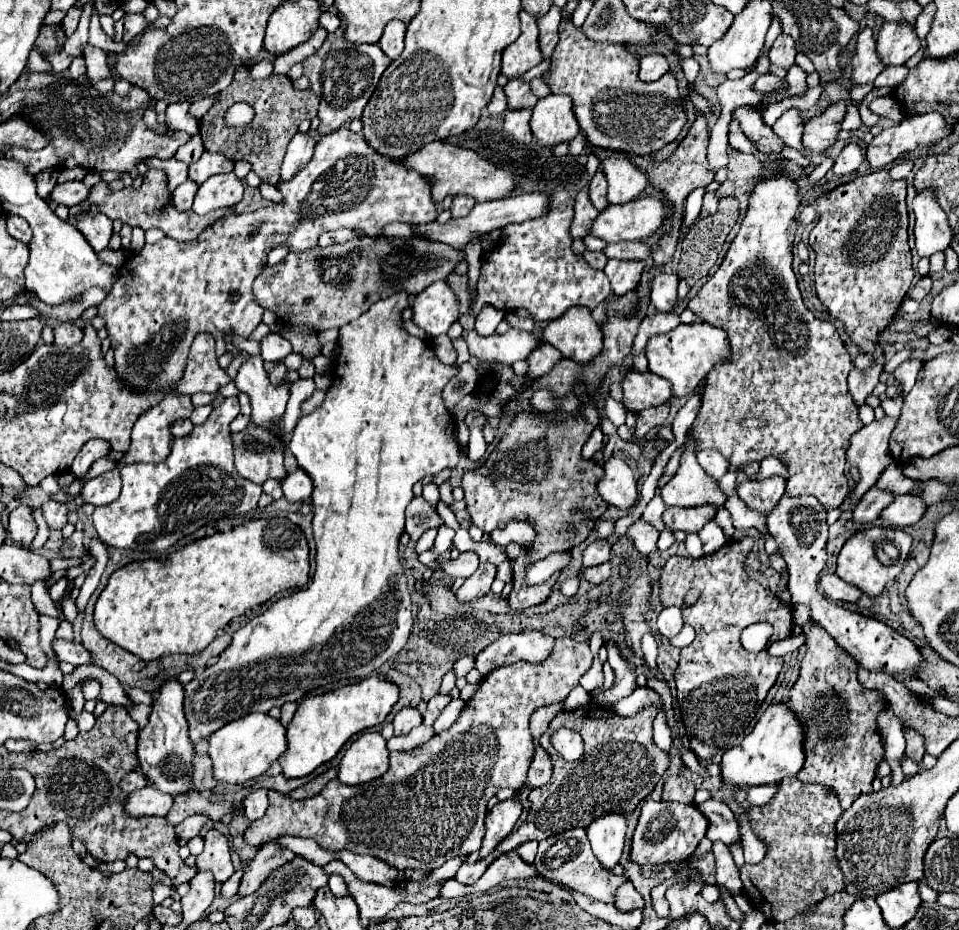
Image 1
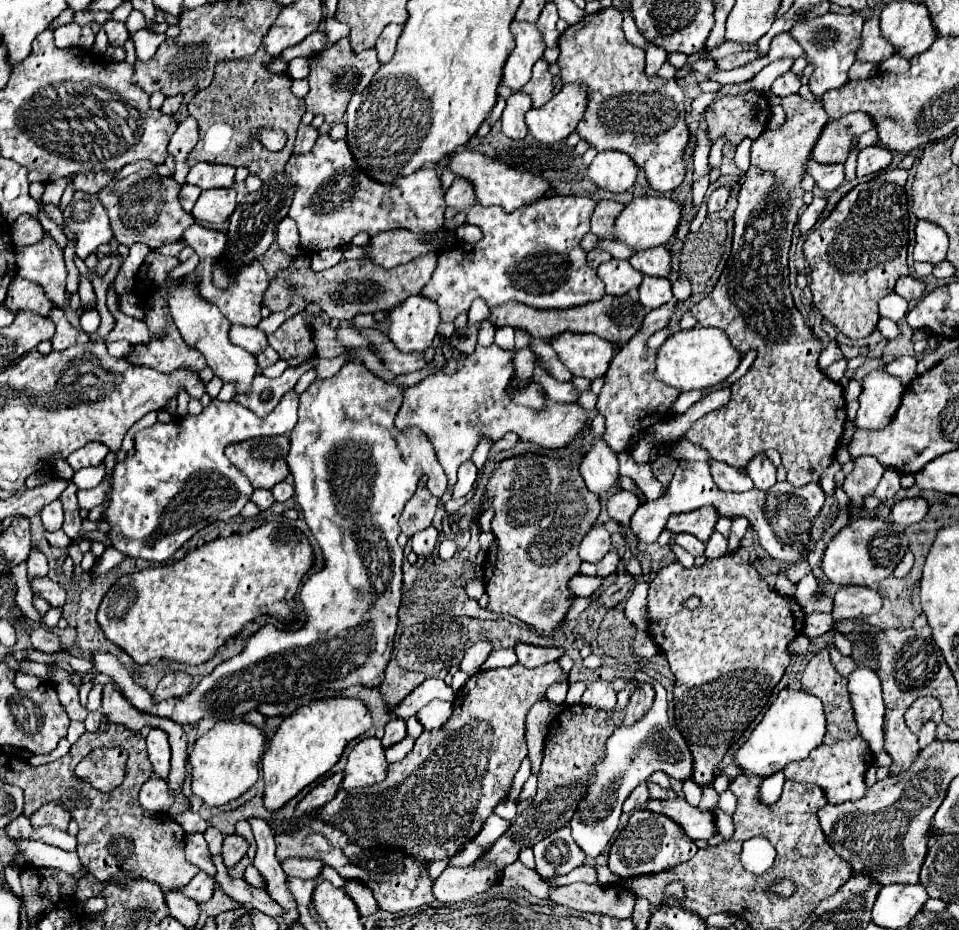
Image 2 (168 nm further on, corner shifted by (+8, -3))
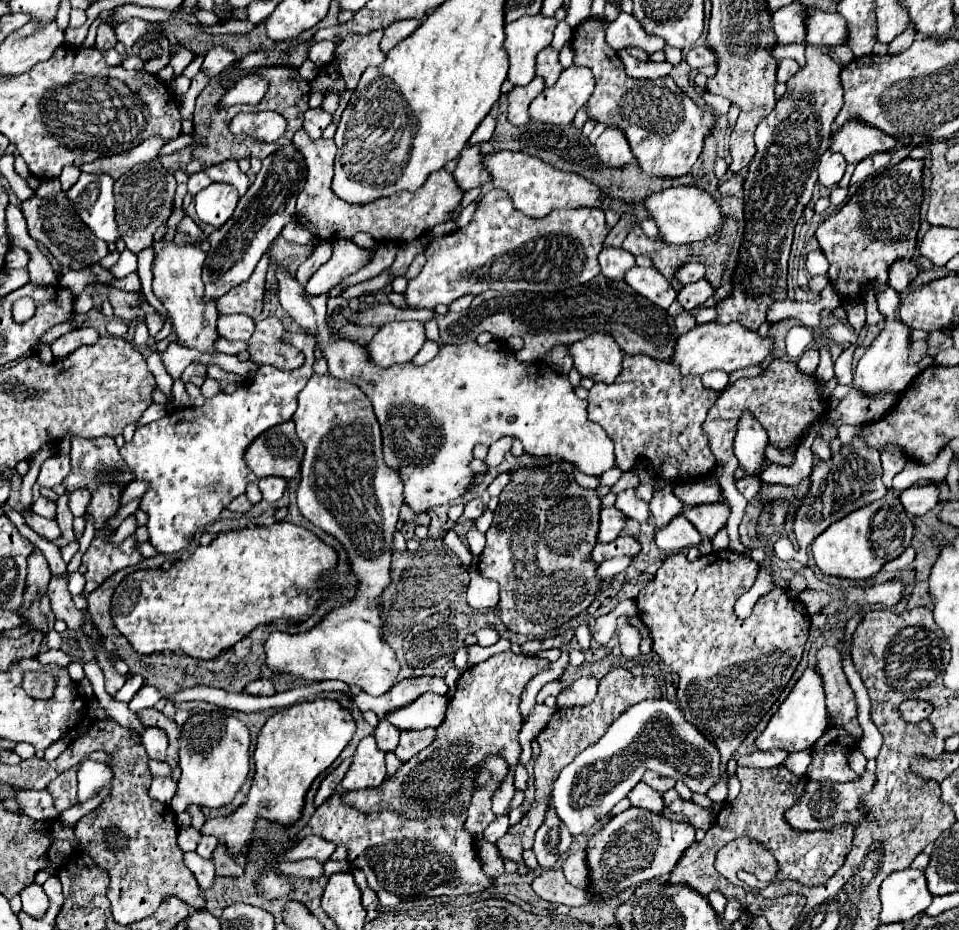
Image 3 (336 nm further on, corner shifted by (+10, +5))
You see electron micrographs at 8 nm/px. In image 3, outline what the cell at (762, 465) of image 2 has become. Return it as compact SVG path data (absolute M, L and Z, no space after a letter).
M743 414L737 436L735 436L735 456L739 460L739 466L749 476L759 476L765 466L765 448L769 444L765 428L751 416Z

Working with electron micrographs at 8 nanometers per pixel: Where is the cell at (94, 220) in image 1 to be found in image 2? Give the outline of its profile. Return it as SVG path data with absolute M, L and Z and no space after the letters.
M75 192L69 206L63 210L65 226L77 236L77 256L85 258L97 252L99 246L109 244L113 238L107 212L99 202L99 196Z

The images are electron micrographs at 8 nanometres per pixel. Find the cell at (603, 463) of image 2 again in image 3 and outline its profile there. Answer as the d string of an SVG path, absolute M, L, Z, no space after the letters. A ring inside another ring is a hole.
M279 270L277 280L279 280L281 306L303 330L307 330L315 338L317 346L325 354L325 360L329 362L329 372L335 378L357 384L373 402L373 410L383 432L385 462L387 466L399 470L405 484L403 492L405 502L415 512L449 504L461 494L465 494L473 476L473 472L467 468L467 464L473 460L471 456L473 446L477 444L491 446L501 436L517 436L523 442L527 454L563 458L575 464L583 474L599 476L615 466L615 452L611 438L605 434L605 430L599 424L587 418L587 400L575 396L573 386L565 374L559 374L546 364L543 364L543 368L549 368L549 372L546 369L539 372L535 364L519 366L515 356L509 350L505 350L499 342L489 342L481 346L475 340L469 340L467 344L441 346L439 354L423 366L413 366L407 362L389 368L379 368L371 360L365 344L339 336L337 330L327 326L327 300L329 300L327 294L309 296L305 286L299 284L295 278L291 278L285 270ZM433 424L437 426L441 436L433 436Z

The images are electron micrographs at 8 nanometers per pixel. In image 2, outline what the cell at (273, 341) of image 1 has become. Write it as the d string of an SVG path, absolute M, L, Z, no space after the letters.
M231 324L229 340L233 340L233 344L245 348L251 354L255 354L255 352L259 352L259 350L263 350L267 346L267 336L259 328L237 326L237 324Z

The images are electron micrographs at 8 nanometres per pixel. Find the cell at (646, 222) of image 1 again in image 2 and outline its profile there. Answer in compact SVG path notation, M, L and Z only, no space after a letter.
M641 196L635 198L633 202L627 204L627 208L621 212L621 216L615 220L615 236L619 242L625 242L627 246L633 246L637 250L647 250L647 248L657 248L665 246L671 236L677 232L679 224L683 222L681 214L683 206L671 198L665 196Z

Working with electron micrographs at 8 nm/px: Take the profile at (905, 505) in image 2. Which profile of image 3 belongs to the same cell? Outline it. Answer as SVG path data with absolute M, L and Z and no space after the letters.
M923 482L923 484L915 484L903 490L899 500L907 516L923 516L931 508L935 508L935 504L939 502L939 490L933 482Z

